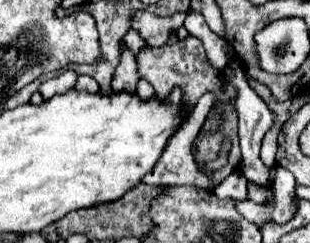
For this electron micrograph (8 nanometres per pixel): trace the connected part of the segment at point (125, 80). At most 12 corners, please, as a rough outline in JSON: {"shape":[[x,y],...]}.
{"shape":[[123,48],[113,92],[135,94],[141,76],[137,60]]}

